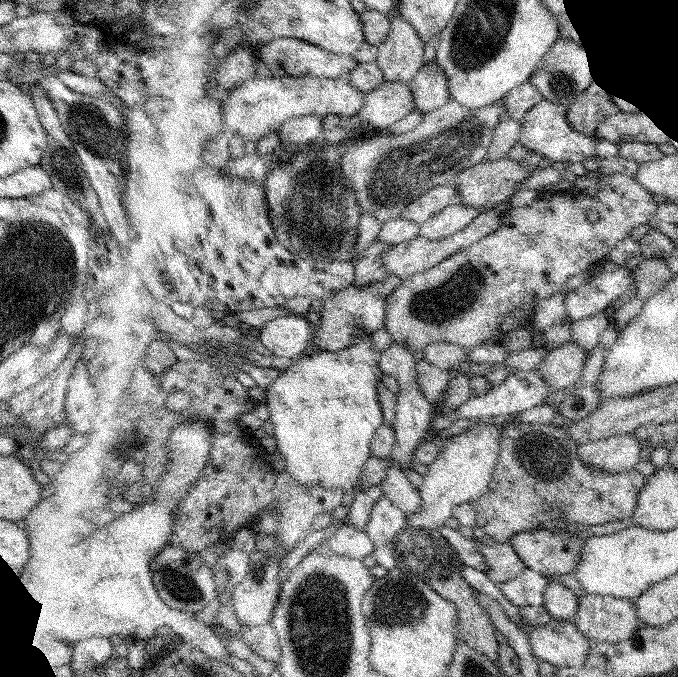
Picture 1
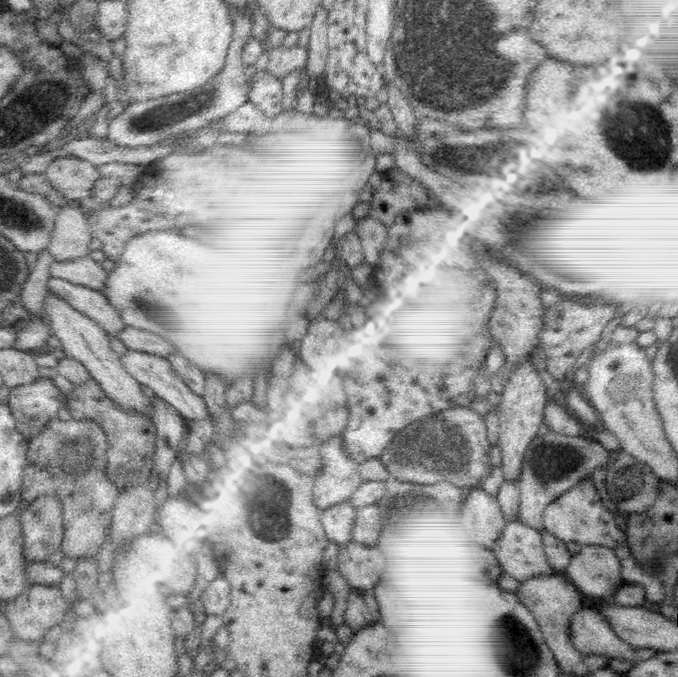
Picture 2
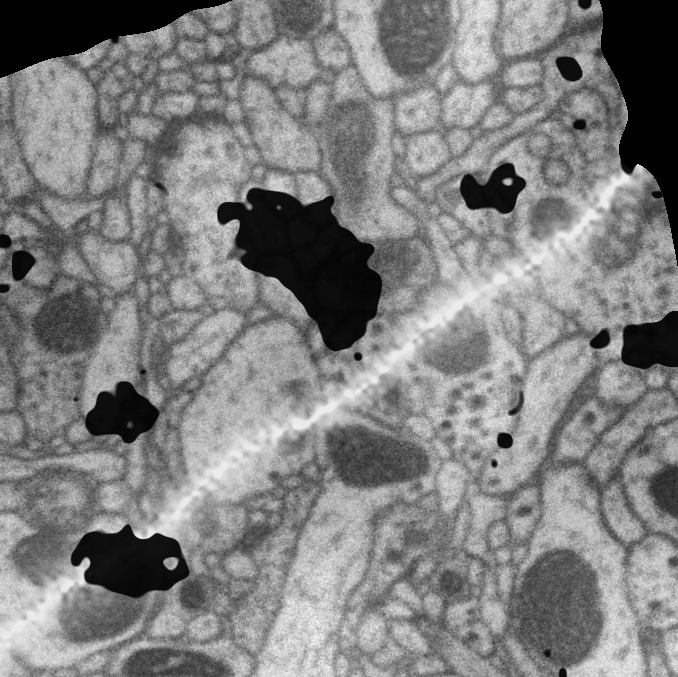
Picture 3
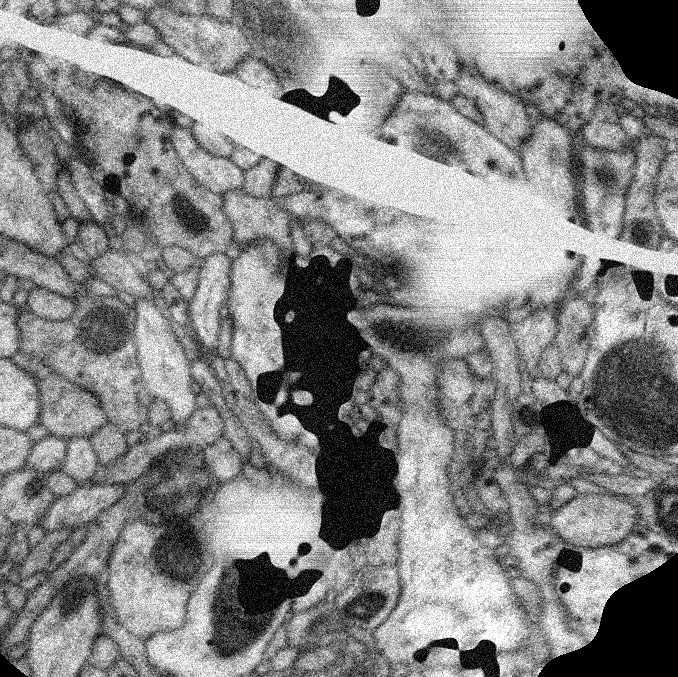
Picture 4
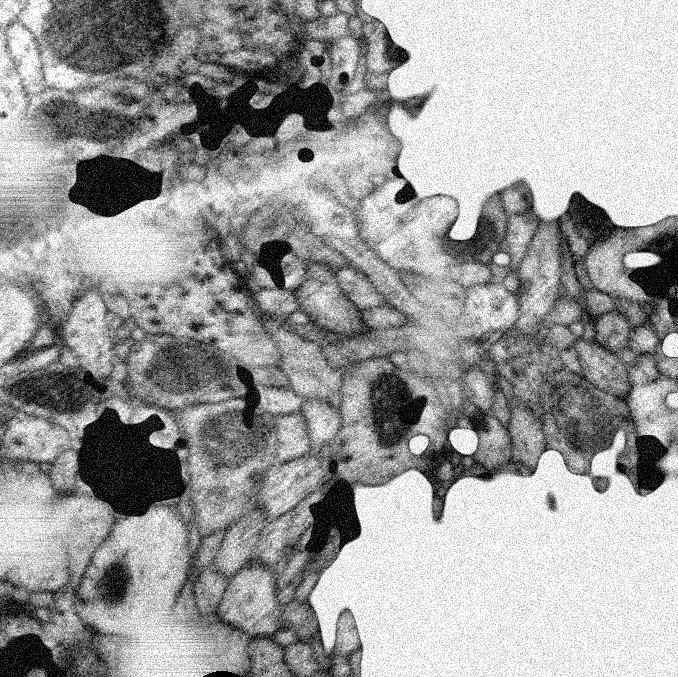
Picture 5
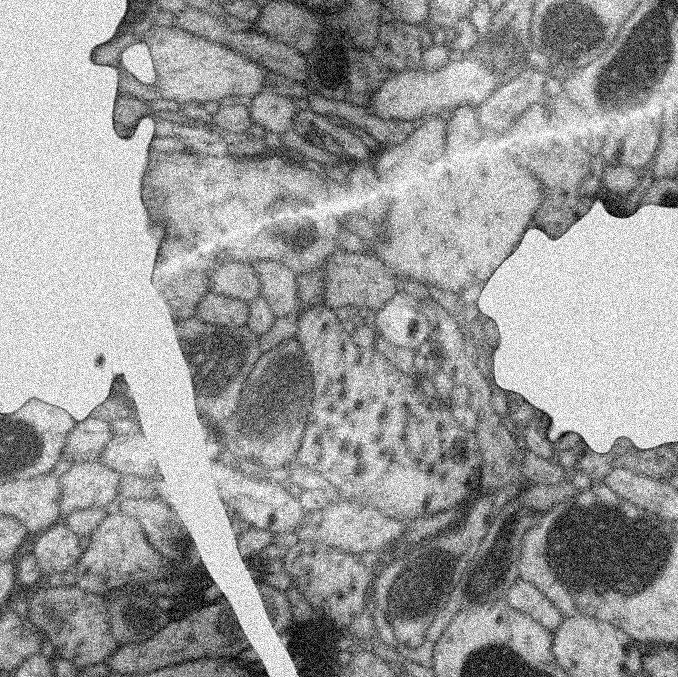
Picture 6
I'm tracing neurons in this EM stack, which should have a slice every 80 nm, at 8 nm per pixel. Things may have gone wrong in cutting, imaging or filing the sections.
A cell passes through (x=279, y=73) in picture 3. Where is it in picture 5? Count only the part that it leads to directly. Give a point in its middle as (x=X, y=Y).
(x=248, y=599)

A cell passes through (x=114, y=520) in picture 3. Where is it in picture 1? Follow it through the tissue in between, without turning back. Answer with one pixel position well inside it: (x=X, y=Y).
(x=349, y=541)

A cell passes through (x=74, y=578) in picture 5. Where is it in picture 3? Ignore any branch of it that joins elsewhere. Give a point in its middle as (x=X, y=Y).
(x=475, y=61)

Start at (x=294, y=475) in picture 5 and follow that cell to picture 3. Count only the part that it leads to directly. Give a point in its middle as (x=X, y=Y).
(x=284, y=143)

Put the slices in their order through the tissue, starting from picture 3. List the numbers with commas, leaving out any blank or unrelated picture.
3, 4, 1, 6, 2, 5

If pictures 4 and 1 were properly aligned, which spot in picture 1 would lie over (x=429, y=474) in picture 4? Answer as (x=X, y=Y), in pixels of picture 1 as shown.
(x=173, y=466)

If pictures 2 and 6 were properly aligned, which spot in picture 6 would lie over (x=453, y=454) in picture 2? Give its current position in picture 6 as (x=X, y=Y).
(x=261, y=423)

